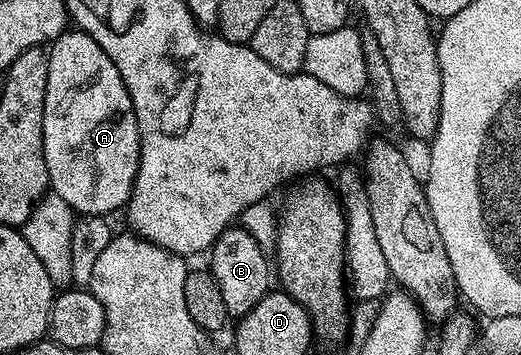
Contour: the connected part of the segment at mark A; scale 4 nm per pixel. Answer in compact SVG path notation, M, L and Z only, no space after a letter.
M67 29L55 38L48 46L48 88L44 92L44 164L48 168L49 189L73 208L75 215L103 215L110 216L113 210L121 211L130 198L130 193L136 180L138 161L140 160L140 132L136 124L136 112L132 108L132 100L128 96L128 88L124 88L124 80L120 80L120 72L116 72L116 64L108 60L108 52L92 40L83 30Z

